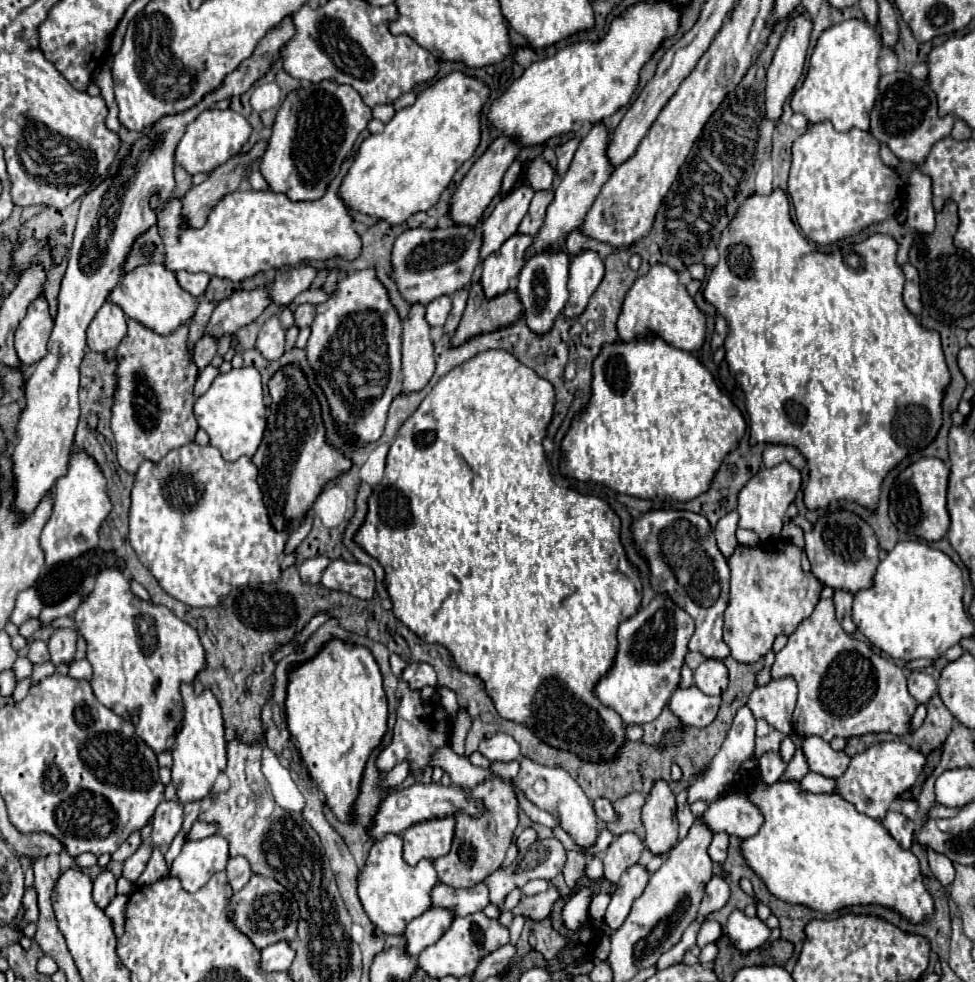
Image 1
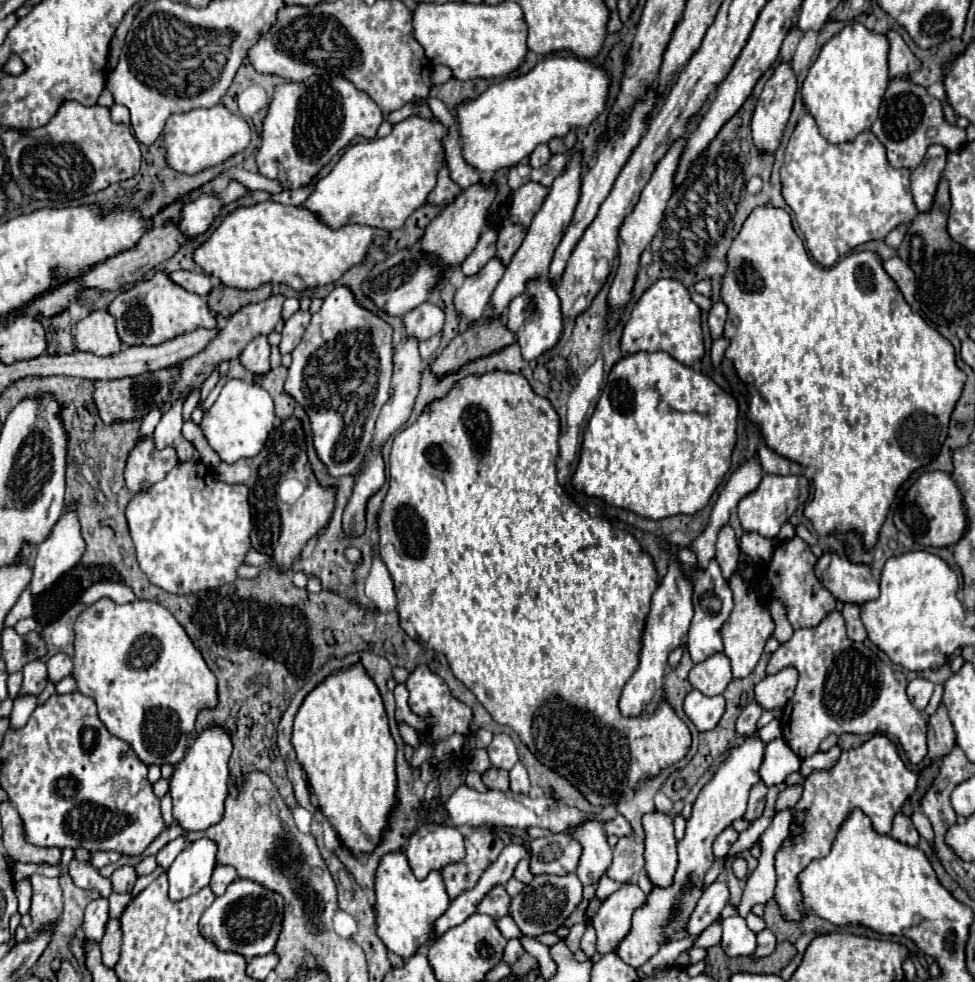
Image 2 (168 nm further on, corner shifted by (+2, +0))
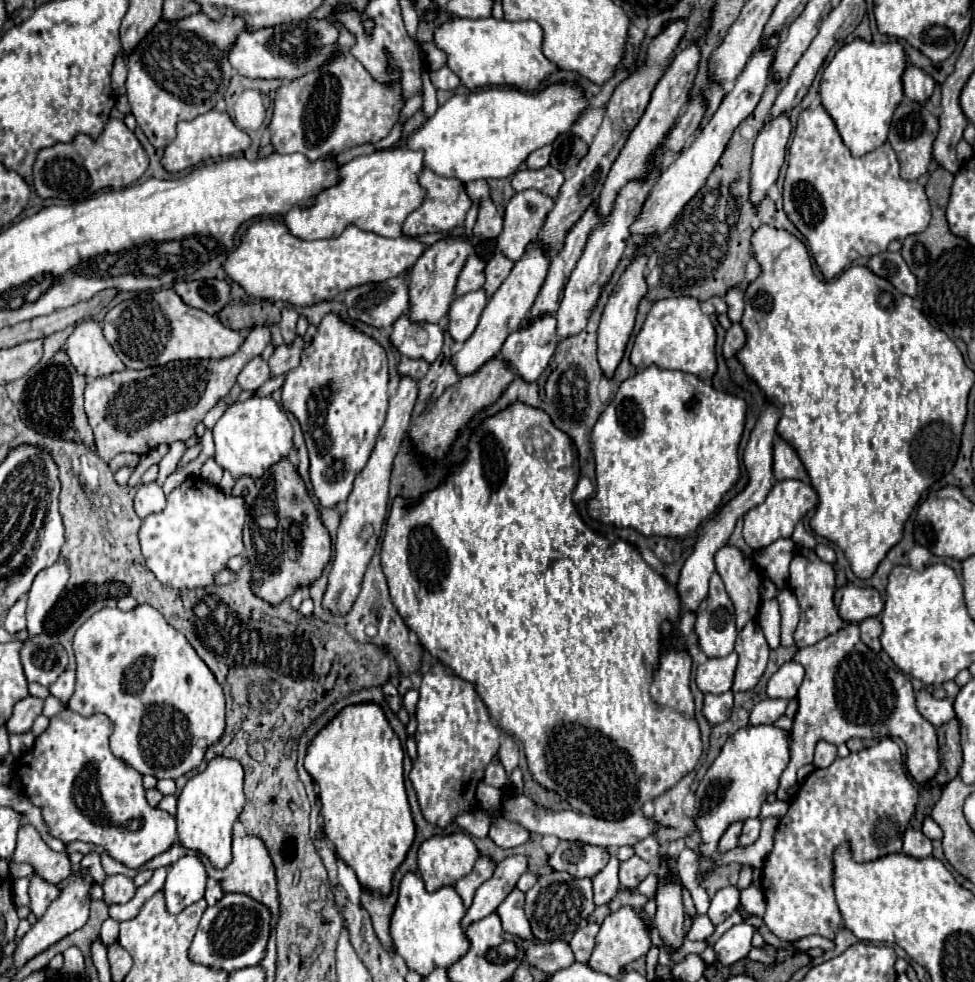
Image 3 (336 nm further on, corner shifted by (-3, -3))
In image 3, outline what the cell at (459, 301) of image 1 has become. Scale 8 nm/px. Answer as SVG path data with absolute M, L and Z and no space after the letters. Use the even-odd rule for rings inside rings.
M410 358L410 360L406 360L406 362L402 362L400 366L398 366L398 372L404 376L404 374L408 374L408 376L412 376L414 380L422 380L424 376L426 376L426 372L428 372L428 362L426 360L422 360L422 358Z

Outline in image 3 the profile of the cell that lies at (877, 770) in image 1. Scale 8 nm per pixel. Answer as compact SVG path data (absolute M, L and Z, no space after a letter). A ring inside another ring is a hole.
M882 738L876 746L850 754L846 758L836 758L828 768L814 770L804 784L798 788L790 802L788 814L780 818L774 850L768 854L762 868L762 890L766 896L764 924L782 940L798 940L810 934L820 934L824 938L834 938L836 928L842 924L840 910L834 902L832 890L832 852L842 840L852 844L854 860L866 862L876 860L886 854L896 854L902 850L902 836L914 814L918 802L918 790L906 776L902 764L902 752L892 738Z

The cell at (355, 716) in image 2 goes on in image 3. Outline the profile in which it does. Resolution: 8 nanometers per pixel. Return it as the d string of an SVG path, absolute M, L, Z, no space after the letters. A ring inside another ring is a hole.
M360 702L344 706L310 742L304 756L304 768L320 788L324 834L332 840L336 854L354 868L360 884L372 892L388 894L394 870L406 858L408 848L414 842L414 822L410 804L406 798L404 776L402 776L402 746L388 724L384 710L376 702Z

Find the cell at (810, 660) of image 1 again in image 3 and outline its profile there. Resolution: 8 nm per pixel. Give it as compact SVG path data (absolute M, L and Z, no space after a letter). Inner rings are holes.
M850 622L836 634L800 648L792 660L804 666L806 676L800 686L800 704L790 730L790 764L780 778L784 790L796 784L800 766L812 764L814 748L820 740L838 746L850 738L896 736L906 744L906 768L916 782L926 782L938 772L936 730L916 710L910 678L890 668L862 642L858 624Z

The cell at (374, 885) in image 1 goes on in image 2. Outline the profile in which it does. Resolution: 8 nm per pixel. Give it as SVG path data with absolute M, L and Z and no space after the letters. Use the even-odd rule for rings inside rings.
M397 851L397 853L387 853L377 869L377 879L375 879L375 917L377 917L377 933L381 941L387 945L389 951L395 955L409 959L421 945L431 945L435 941L433 933L433 921L445 913L449 907L451 899L445 891L445 883L439 871L429 873L425 881L417 881L409 869L407 857Z

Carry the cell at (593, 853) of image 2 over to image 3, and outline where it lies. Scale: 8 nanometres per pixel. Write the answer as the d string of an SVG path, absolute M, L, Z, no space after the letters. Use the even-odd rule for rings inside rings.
M610 854L610 860L608 864L592 878L592 884L594 884L594 902L600 906L600 904L608 904L614 894L618 892L620 888L620 882L618 882L618 858Z

